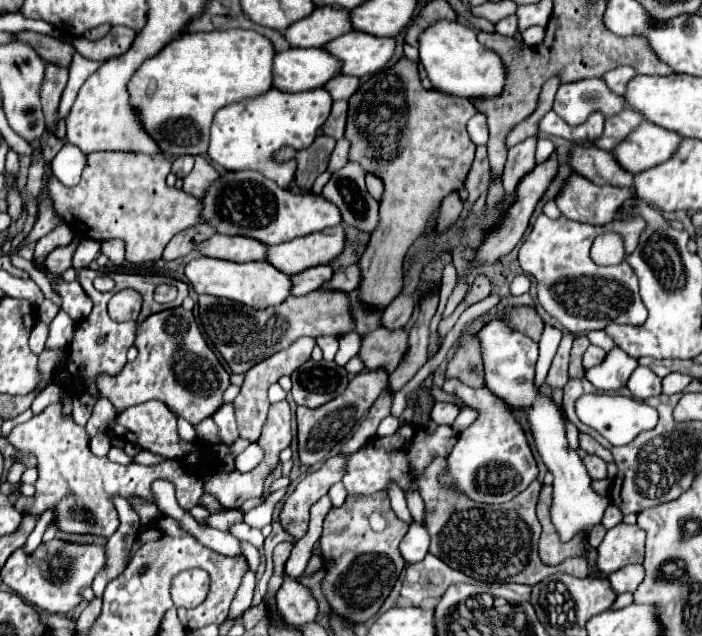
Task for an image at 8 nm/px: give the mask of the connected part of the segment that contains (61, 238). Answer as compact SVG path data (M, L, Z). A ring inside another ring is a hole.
M59 224L59 226L55 226L49 234L45 234L43 238L39 238L37 240L37 248L35 248L35 264L37 264L37 268L39 270L43 270L43 260L45 260L45 256L53 250L53 248L57 248L57 246L63 246L63 244L69 244L73 240L73 232L69 230L69 226L67 224Z

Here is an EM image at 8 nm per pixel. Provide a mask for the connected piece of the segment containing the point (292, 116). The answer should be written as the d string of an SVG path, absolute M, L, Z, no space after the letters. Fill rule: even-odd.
M271 88L259 98L243 98L243 102L223 106L223 110L217 110L211 124L207 156L225 170L259 170L279 186L291 188L295 182L297 162L295 158L277 162L275 152L283 146L291 146L295 150L309 147L327 120L331 104L333 100L323 88L295 94Z

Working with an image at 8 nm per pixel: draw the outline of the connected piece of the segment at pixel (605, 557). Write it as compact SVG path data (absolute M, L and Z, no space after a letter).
M617 524L615 528L607 530L603 542L597 548L597 568L603 574L611 574L627 564L641 564L643 562L643 546L645 546L645 532L633 524Z

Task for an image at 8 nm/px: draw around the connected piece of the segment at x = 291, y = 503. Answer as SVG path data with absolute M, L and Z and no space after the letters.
M333 456L329 458L317 472L305 476L297 488L287 496L279 520L283 530L291 538L301 538L307 534L309 524L309 508L329 492L329 488L339 482L345 474L345 458L347 456Z

